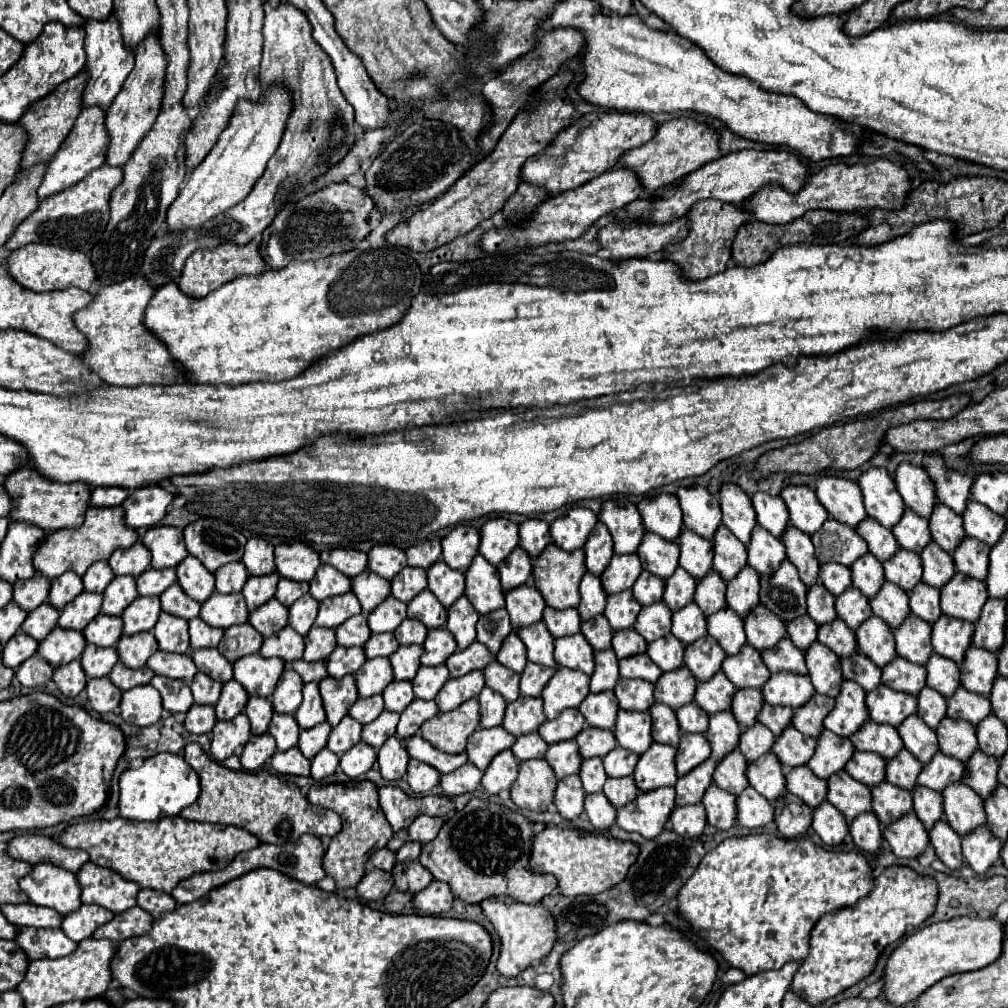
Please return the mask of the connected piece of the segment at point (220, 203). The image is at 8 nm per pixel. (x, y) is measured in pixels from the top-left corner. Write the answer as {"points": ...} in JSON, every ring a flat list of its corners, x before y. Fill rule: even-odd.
{"points":[[271,87,265,95,265,103,259,105,251,105,249,101,239,103,235,115,231,117,229,127,221,133,213,151,203,159,201,165,197,165,191,171,189,179,179,191,179,197,169,207,167,227,173,231,181,227,197,227,241,203,251,193,253,185,263,175,267,161,275,153,285,123,289,119,289,111,291,111,291,97,283,87]]}

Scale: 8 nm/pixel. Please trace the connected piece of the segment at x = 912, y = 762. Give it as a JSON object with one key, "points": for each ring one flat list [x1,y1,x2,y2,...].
{"points":[[903,749,893,759,887,761,885,779,897,787,911,791,917,785,917,775,921,773,921,767,923,765,917,761,917,757,913,757,907,749]]}

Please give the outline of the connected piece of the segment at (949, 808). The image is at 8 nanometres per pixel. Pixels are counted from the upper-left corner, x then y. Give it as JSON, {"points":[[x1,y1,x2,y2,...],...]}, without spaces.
{"points":[[957,781,941,791,943,795,943,813,947,823,959,835,973,831,979,825,985,825,983,799,965,783]]}

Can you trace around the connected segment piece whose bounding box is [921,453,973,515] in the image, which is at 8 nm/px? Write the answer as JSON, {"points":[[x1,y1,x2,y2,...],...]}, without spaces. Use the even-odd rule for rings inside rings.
{"points":[[941,453,923,455,921,467,927,471,929,479,933,481,937,499,961,515,971,497,973,477,969,477,961,471,951,471,951,467,945,465]]}

